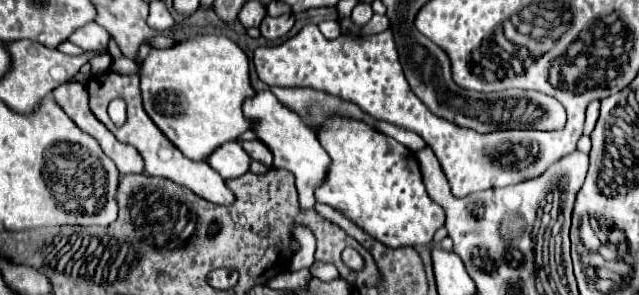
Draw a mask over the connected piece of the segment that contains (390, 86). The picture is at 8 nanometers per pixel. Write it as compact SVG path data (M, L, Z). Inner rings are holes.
M306 25L296 37L278 47L258 47L254 51L254 65L258 77L270 87L310 87L316 91L332 93L340 99L356 103L364 113L374 119L388 121L418 133L438 157L442 171L448 177L450 189L456 197L466 197L476 191L516 185L536 175L542 175L556 159L572 153L584 129L584 113L592 99L602 97L556 97L568 111L568 123L562 131L492 131L478 133L466 127L448 123L436 117L412 93L404 73L400 73L398 47L392 29L378 35L340 35L338 39L324 39L316 25ZM512 145L528 147L532 159L520 163L516 157L508 167L502 165L500 153L510 151Z

